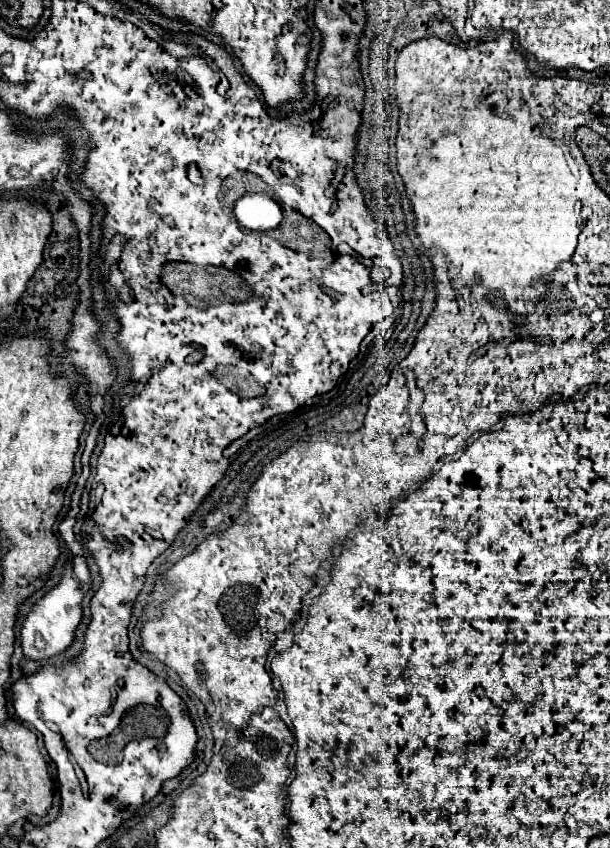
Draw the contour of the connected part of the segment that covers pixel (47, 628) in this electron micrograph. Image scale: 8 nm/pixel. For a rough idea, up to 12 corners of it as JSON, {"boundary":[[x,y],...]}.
{"boundary":[[75,518],[59,526],[73,568],[23,622],[23,654],[45,660],[65,652],[83,620],[91,572]]}

